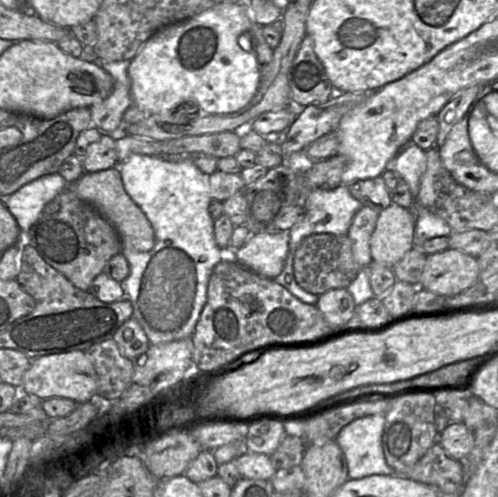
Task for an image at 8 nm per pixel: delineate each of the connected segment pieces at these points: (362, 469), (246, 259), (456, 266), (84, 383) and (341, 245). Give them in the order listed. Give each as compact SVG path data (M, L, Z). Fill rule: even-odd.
M384 414L370 415L352 421L337 435L335 440L346 458L350 479L395 474L383 452L384 426Z
M290 230L277 233L251 235L239 249L233 251L233 259L261 277L275 279L282 271L289 249Z
M447 248L442 252L426 255L426 262L418 284L442 297L455 296L470 288L479 275L476 257Z
M73 350L31 360L30 367L23 376L20 392L35 395L40 400L60 397L82 404L96 399L96 389L97 374L92 362L84 351Z
M309 235L299 243L294 254L293 272L296 282L305 291L318 296L328 290L347 288L360 269L353 258L351 241L347 235Z

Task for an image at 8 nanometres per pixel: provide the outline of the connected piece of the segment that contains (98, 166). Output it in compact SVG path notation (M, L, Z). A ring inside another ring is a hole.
M102 133L97 142L90 144L82 159L84 172L93 173L118 166L116 141L113 134Z

